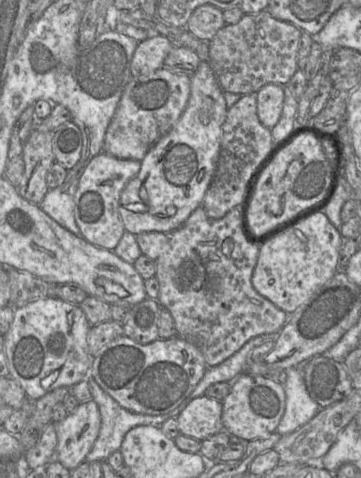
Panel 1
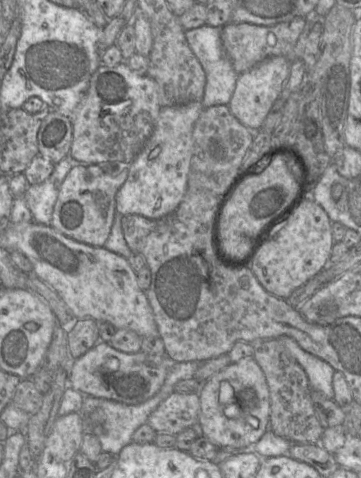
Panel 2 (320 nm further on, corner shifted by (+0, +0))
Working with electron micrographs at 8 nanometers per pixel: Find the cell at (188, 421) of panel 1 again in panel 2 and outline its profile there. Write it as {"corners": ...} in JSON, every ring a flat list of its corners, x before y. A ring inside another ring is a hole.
{"corners":[[172,392,150,414,147,424,157,433,177,435,199,423,199,411,198,392]]}

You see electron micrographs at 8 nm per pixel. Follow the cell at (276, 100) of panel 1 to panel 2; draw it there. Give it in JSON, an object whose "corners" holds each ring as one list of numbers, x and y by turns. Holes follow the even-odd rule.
{"corners":[[273,56,240,74,228,104,232,115,250,130,260,130,274,102,280,97,283,86,289,77,290,64,291,62,285,56]]}

